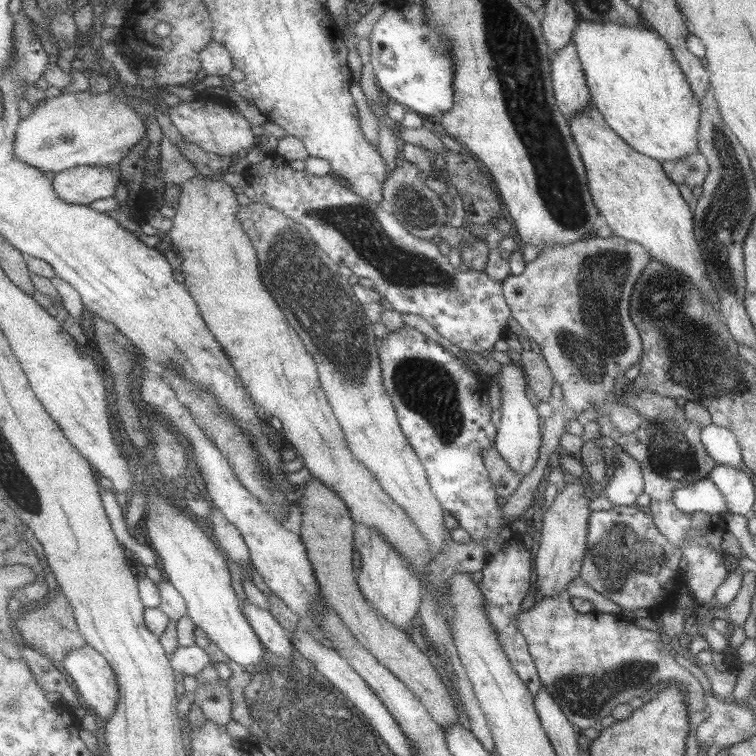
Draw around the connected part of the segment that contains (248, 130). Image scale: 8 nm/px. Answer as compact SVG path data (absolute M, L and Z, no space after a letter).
M197 93L192 101L181 101L168 108L172 122L190 143L198 144L203 150L219 156L231 156L240 159L243 153L257 147L260 136L253 132L249 120L239 112L229 97L220 97L209 93Z

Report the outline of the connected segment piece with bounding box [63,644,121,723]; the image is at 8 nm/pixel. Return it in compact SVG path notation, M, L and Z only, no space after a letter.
M88 644L79 650L74 650L66 658L63 666L76 684L85 707L95 711L99 719L107 723L115 715L121 697L118 676L111 663L96 648Z

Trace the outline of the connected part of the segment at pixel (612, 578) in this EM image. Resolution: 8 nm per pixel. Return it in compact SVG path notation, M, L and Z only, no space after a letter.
M636 504L631 506L614 505L610 510L591 512L591 514L589 514L589 518L587 518L587 522L586 551L578 576L581 577L593 590L595 590L595 592L598 592L601 596L605 596L607 600L611 600L611 602L618 604L621 612L625 610L650 609L654 606L671 607L673 603L673 596L675 596L675 592L677 592L677 578L675 578L675 574L677 574L677 568L679 568L679 560L681 560L682 554L677 546L673 546L667 542L667 539L653 524L652 518L643 512L639 512Z

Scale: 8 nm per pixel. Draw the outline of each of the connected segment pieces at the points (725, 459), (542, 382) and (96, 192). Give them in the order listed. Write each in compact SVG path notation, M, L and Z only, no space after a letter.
M709 423L700 427L700 439L706 453L716 464L731 465L752 478L752 472L742 462L735 435L727 428Z
M531 349L522 350L520 367L527 381L527 386L531 388L531 392L537 396L540 402L551 397L554 379L540 354L532 352Z
M78 166L75 168L70 168L55 174L54 179L54 189L65 202L70 202L71 204L83 204L88 205L93 202L93 200L99 200L99 198L107 198L108 196L113 196L115 194L115 188L119 184L123 185L122 176L117 171L111 171L107 169L106 166Z

